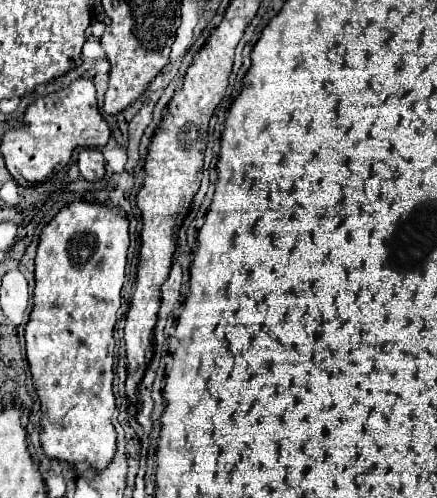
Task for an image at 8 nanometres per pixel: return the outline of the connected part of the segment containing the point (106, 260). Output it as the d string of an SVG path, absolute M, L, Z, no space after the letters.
M75 200L61 208L41 232L35 258L35 302L25 328L27 360L41 398L43 452L69 464L87 462L95 470L107 468L115 456L115 428L111 424L111 416L115 412L113 356L109 346L115 346L113 326L121 306L121 288L125 282L129 250L127 228L127 214L119 206Z

